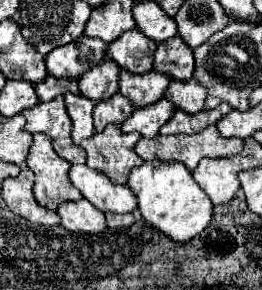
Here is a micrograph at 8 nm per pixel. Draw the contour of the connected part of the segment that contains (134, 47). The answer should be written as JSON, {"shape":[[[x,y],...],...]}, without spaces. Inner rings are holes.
{"shape":[[[130,29],[108,43],[106,53],[112,53],[112,59],[130,73],[148,73],[152,71],[156,47],[158,43],[150,41],[144,33],[140,33],[138,29]]]}

